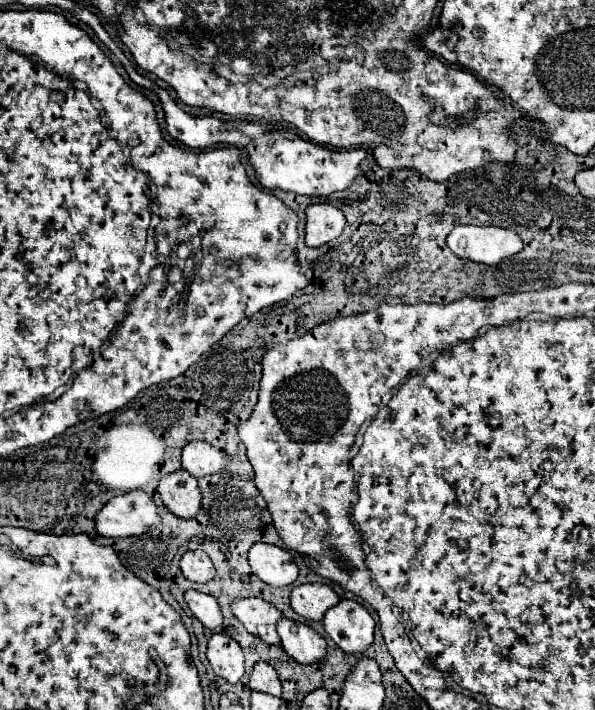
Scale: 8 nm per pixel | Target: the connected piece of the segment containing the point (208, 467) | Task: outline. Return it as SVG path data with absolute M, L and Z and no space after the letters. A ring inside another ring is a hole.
M191 441L183 447L181 465L187 473L195 475L211 475L225 467L225 459L219 449L215 449L207 441Z

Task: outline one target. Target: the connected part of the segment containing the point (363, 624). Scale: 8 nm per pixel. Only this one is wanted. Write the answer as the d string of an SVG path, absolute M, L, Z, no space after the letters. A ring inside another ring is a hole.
M351 599L331 607L323 617L323 627L345 653L363 653L373 643L375 621L361 603Z

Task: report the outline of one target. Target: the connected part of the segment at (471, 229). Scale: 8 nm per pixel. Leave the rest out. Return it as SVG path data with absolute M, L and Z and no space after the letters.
M457 225L447 237L447 247L461 259L497 265L523 249L521 237L511 229Z

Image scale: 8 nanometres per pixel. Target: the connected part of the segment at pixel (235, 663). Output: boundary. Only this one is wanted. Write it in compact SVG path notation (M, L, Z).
M225 633L211 635L207 659L209 659L213 671L219 677L223 677L227 683L237 683L241 679L241 675L245 673L243 651L241 651L239 643Z

